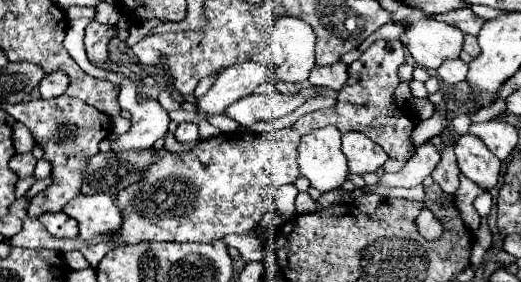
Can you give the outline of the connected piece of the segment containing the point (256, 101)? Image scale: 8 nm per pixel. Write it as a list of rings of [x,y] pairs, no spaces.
[[[305,87],[295,95],[283,95],[283,93],[247,95],[237,103],[233,103],[231,107],[227,107],[225,115],[237,121],[239,125],[247,125],[247,127],[259,121],[281,119],[285,115],[291,115],[305,101],[321,95],[321,89],[327,89],[327,87]]]

